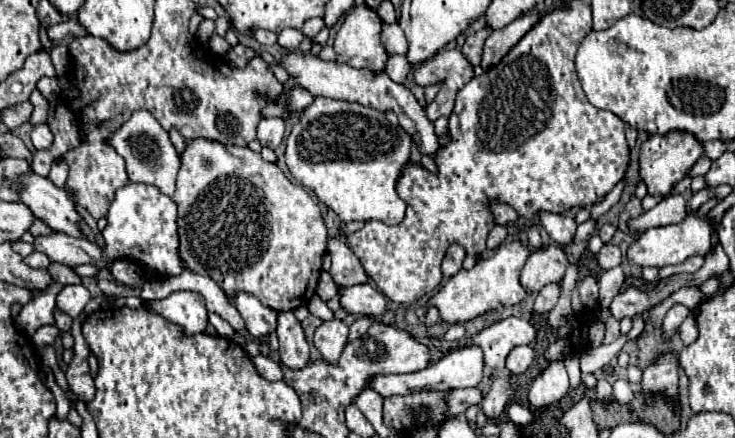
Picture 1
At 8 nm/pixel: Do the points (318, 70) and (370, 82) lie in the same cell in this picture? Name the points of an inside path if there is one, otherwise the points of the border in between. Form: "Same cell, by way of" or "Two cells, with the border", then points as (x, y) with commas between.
Same cell, by way of (343, 80)

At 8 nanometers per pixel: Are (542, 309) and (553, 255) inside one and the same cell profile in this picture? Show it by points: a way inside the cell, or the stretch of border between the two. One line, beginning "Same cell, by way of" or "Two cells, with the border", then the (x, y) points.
Two cells, with the border (533, 296), (536, 295), (540, 290), (543, 290), (543, 287), (546, 287), (547, 285), (555, 284), (560, 286)

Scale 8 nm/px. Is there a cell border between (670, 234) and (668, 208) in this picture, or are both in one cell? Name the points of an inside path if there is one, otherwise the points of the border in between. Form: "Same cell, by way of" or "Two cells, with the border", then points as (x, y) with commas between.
Two cells, with the border (637, 235), (653, 227), (675, 224), (688, 214)

